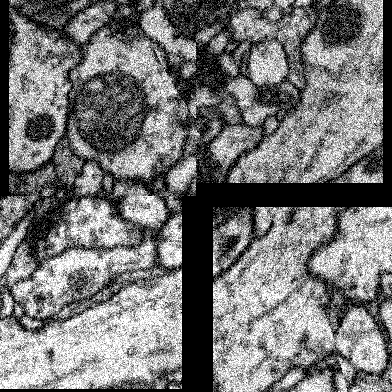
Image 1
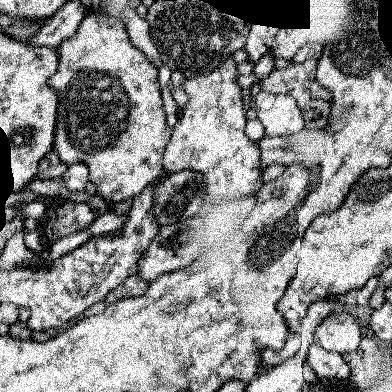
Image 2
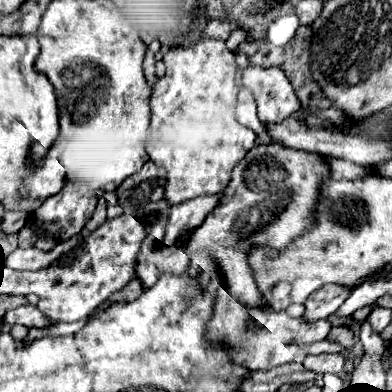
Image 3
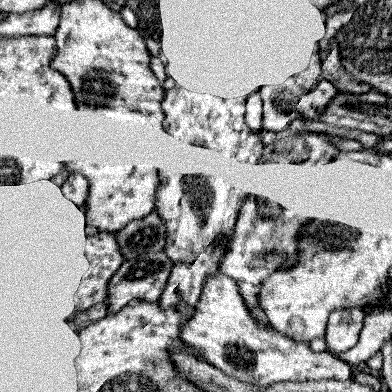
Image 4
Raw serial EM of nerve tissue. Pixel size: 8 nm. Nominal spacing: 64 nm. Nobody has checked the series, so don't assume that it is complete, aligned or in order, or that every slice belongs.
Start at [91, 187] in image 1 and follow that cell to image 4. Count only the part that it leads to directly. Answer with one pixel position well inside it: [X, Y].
[74, 192]

